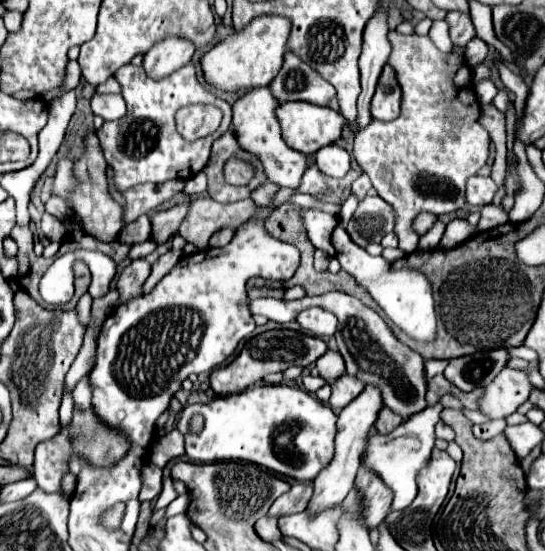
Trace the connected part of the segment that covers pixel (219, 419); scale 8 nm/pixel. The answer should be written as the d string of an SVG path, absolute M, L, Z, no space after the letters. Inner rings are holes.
M257 385L241 393L213 397L209 403L187 405L179 417L179 431L185 437L185 451L191 461L241 459L297 481L313 481L333 459L335 423L337 415L331 407L301 387ZM193 415L203 415L203 429L199 433L193 433L189 427Z

